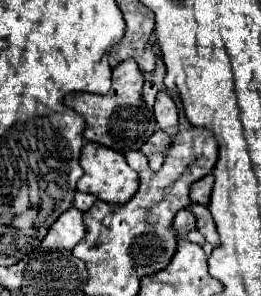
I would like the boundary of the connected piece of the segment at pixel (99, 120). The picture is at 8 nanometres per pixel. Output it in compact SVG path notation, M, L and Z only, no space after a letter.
M127 59L115 67L113 87L107 95L69 93L65 97L65 105L73 107L79 115L83 115L87 119L87 127L83 131L83 137L87 141L111 147L119 153L127 153L131 149L139 149L157 131L155 117L147 109L141 89L143 89L143 73L139 71L135 61Z

